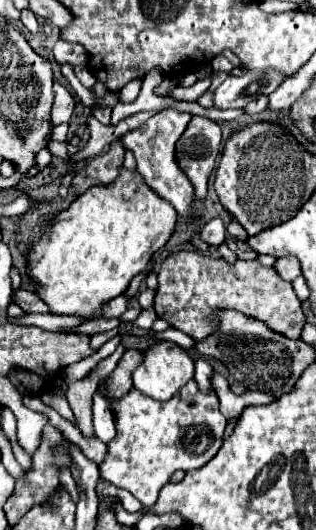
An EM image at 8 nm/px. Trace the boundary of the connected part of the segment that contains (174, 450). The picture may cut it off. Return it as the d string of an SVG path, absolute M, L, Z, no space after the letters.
M195 380L185 384L177 396L167 402L153 400L135 388L113 404L117 436L107 444L109 452L99 464L101 476L129 490L145 508L153 508L161 486L165 486L175 470L197 470L205 466L221 448L221 436L227 420L219 412L215 394L201 394Z

